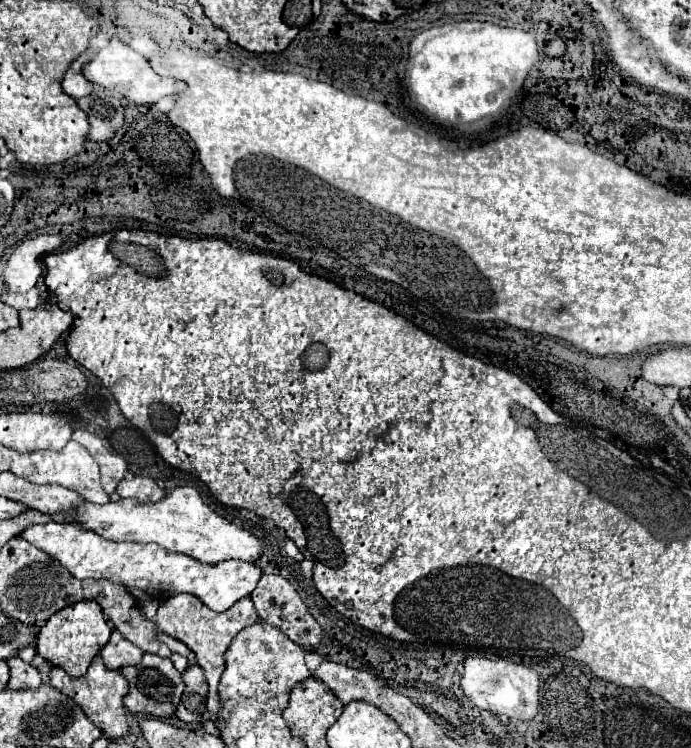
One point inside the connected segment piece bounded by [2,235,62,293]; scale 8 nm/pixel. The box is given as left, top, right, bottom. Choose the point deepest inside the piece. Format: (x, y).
(22, 270)

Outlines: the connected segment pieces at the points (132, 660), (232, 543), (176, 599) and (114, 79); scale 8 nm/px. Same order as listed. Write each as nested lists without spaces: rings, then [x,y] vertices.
[[[118,629],[112,631],[108,643],[100,651],[100,657],[104,659],[104,663],[116,671],[122,669],[124,665],[136,665],[136,661],[140,661],[142,655],[144,651],[134,643],[130,643],[128,639],[124,639]]]
[[[176,487],[156,503],[138,503],[132,499],[120,499],[118,503],[80,503],[72,513],[76,523],[98,533],[108,541],[132,541],[132,543],[158,543],[170,553],[188,555],[200,563],[222,563],[228,559],[256,561],[262,555],[262,543],[250,531],[230,523],[222,515],[214,513],[194,487]]]
[[[174,595],[174,597],[166,599],[164,603],[160,603],[154,621],[156,621],[156,625],[164,633],[168,633],[170,637],[182,641],[190,651],[196,653],[198,665],[204,669],[208,685],[210,685],[210,691],[208,691],[208,711],[210,711],[210,715],[218,713],[218,705],[220,705],[218,681],[220,681],[220,675],[224,671],[224,653],[226,653],[232,637],[236,637],[238,631],[242,631],[244,627],[248,627],[248,625],[258,621],[258,615],[256,615],[256,609],[254,609],[250,597],[236,601],[236,605],[232,605],[228,611],[216,613],[216,611],[208,609],[198,597]]]
[[[112,39],[106,49],[100,49],[96,53],[96,57],[88,65],[84,65],[84,77],[88,77],[88,81],[92,81],[92,83],[96,83],[100,87],[120,91],[126,99],[130,99],[130,101],[134,101],[138,105],[156,103],[166,95],[176,95],[176,93],[182,93],[186,89],[186,83],[154,73],[148,59],[144,55],[132,51],[120,39]]]

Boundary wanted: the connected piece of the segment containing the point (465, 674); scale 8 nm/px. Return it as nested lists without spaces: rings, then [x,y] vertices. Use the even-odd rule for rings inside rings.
[[[466,657],[464,671],[460,675],[460,687],[462,687],[464,695],[476,707],[498,713],[498,715],[506,715],[508,719],[530,721],[530,719],[534,719],[534,715],[538,711],[540,679],[530,667],[526,667],[522,663],[514,663],[514,661],[506,661],[506,659]]]

